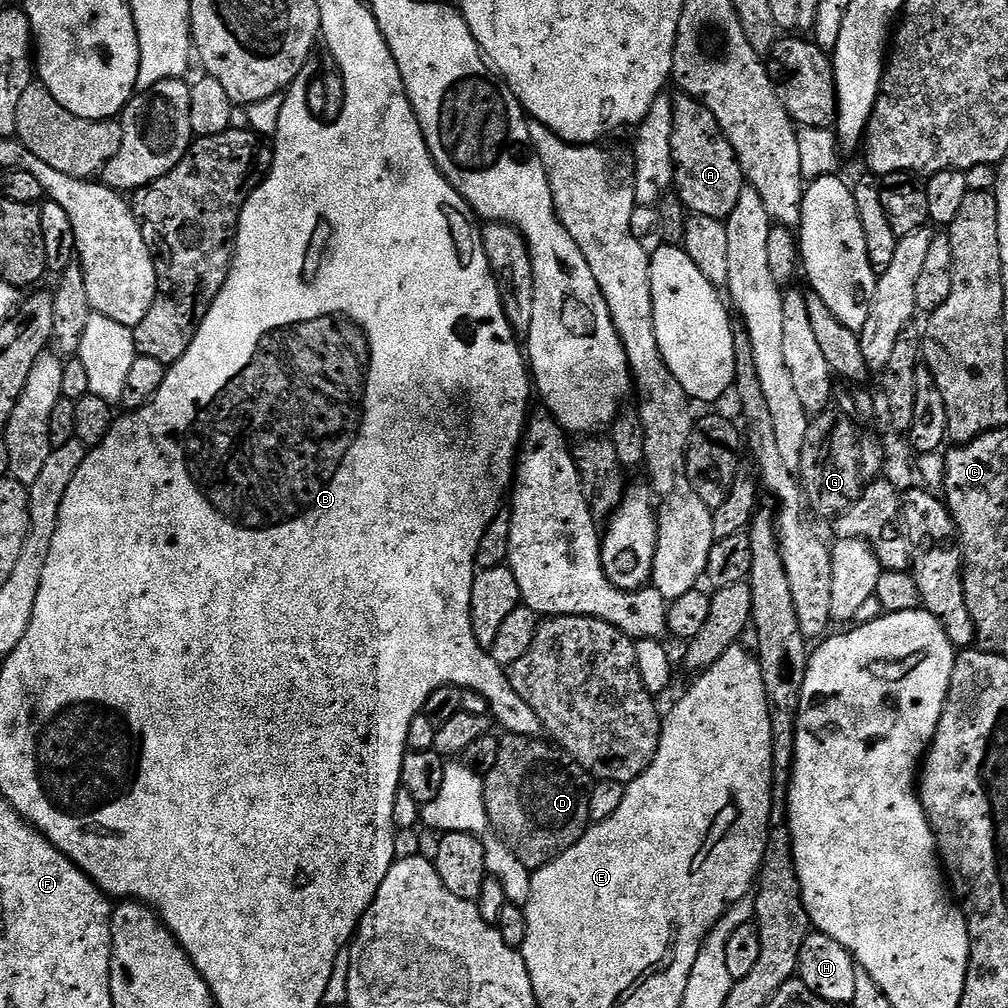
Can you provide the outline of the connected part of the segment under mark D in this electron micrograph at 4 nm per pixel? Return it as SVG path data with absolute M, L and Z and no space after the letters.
M505 735L500 740L500 749L498 750L498 762L494 766L494 770L490 770L483 777L484 781L484 801L486 802L486 814L492 823L492 829L500 835L506 842L506 846L516 855L518 862L522 862L522 866L526 866L530 870L545 868L552 860L557 860L566 850L570 850L570 846L577 844L583 838L584 833L590 827L588 815L590 814L590 798L588 791L592 789L594 783L593 777L589 776L588 771L582 767L569 752L557 746L555 743L549 742L544 738L534 736L510 736Z

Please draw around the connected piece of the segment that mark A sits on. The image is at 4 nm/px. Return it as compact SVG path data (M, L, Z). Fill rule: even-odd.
M677 95L672 101L674 130L670 150L674 162L674 192L694 216L727 221L738 206L738 198L746 187L744 171L740 169L734 146L726 138L714 114L693 96Z

